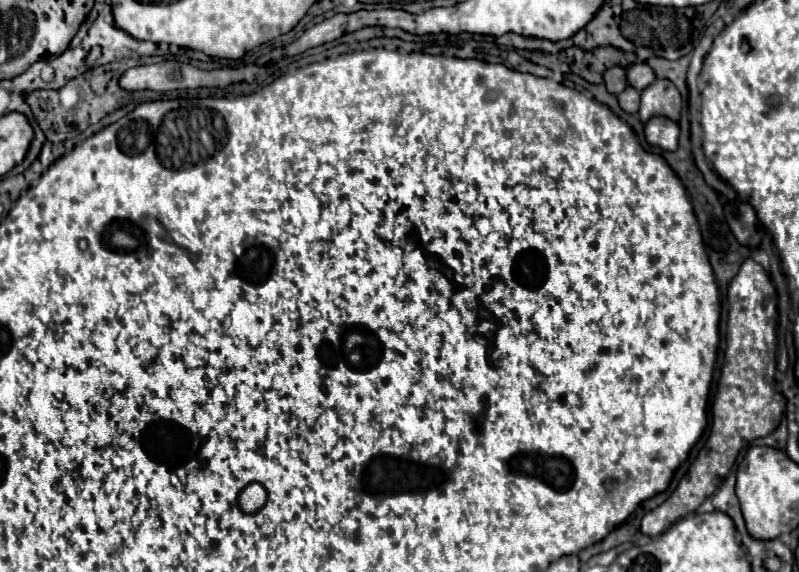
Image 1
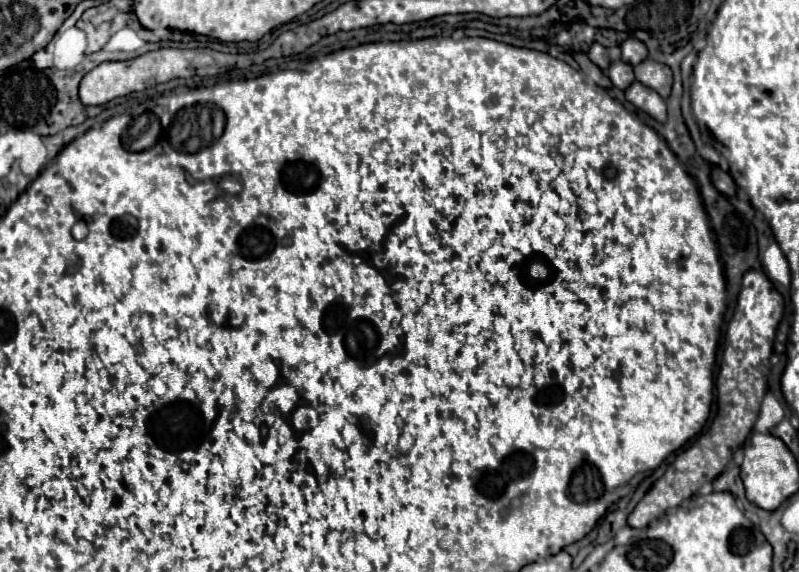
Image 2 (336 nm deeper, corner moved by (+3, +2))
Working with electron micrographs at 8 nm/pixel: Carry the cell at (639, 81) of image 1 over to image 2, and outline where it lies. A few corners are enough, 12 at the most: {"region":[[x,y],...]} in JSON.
{"region":[[626,39],[620,45],[622,61],[632,67],[648,59],[642,41]]}

